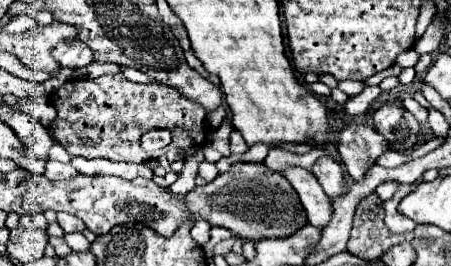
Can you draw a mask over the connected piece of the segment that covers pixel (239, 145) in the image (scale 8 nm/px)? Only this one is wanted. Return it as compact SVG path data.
M232 132L230 134L230 152L232 154L244 154L246 150L248 150L248 146L246 146L244 138L238 132Z

